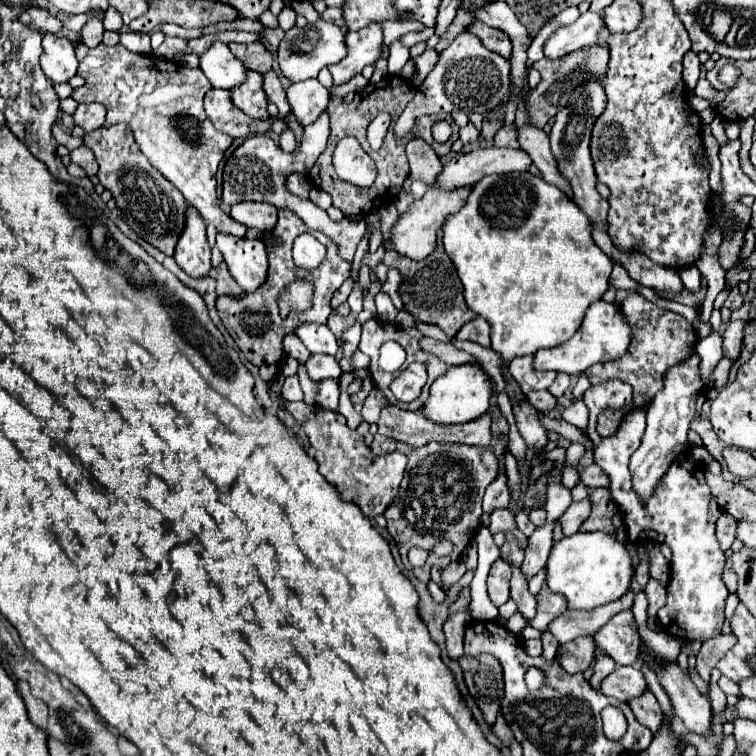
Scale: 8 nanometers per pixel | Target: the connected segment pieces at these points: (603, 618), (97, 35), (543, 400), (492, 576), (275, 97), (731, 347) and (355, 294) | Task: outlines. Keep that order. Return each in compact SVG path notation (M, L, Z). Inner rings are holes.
M629 590L623 598L617 602L609 602L605 606L599 606L597 610L591 610L589 614L577 614L577 612L563 612L549 624L549 632L559 640L559 644L571 642L577 636L595 634L603 624L613 618L613 614L619 614L621 610L627 610L633 606L633 590Z
M91 20L85 24L85 28L81 30L81 40L87 44L87 46L99 46L101 44L101 38L103 38L103 24L99 20Z
M533 390L527 394L527 400L531 406L535 406L539 412L547 412L553 410L557 404L557 398L553 398L547 390Z
M495 560L487 578L489 598L495 606L501 606L509 600L509 580L511 580L511 564L505 560Z
M269 70L269 72L265 74L263 88L265 88L267 98L277 104L277 108L279 108L279 112L281 112L281 118L285 118L287 112L289 112L289 102L287 102L285 90L283 90L283 86L281 86L281 82L279 82L279 78L277 78L277 74L275 74L273 70Z
M733 320L723 330L723 356L737 360L741 356L743 346L743 330L747 322L745 320Z
M355 286L353 288L353 292L349 294L349 306L351 306L351 312L353 314L357 314L357 312L361 312L361 308L363 308L363 292L361 292L361 288L359 286Z

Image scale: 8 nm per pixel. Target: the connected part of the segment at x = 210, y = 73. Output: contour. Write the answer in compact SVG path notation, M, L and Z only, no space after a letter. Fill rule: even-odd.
M215 42L203 56L199 56L199 60L199 66L213 84L213 88L233 90L247 80L249 68L245 68L245 64L231 54L227 44Z

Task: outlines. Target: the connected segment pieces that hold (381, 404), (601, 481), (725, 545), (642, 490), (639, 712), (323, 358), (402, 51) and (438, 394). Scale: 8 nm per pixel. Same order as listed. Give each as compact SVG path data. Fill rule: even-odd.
M377 388L371 391L368 397L365 399L361 415L363 420L368 424L374 424L380 417L382 408L384 409L388 405L387 399Z
M591 464L589 468L581 470L581 472L579 472L579 478L581 478L583 484L585 484L587 488L591 488L591 490L595 490L595 488L607 488L607 486L609 486L609 476L607 476L597 464Z
M723 512L716 521L715 535L721 548L729 550L731 544L735 542L735 530L737 530L737 520L726 512Z
M693 354L693 358L689 358L689 362L681 362L681 366L677 366L677 368L673 366L673 370L669 370L669 374L665 374L665 388L649 404L647 430L643 434L641 446L631 456L631 464L629 464L633 490L642 501L655 494L655 488L661 482L663 474L677 460L677 456L681 456L689 448L689 442L687 442L689 422L695 416L695 398L697 398L699 390L703 388L701 380L699 380L697 364L699 364L699 356Z
M645 690L641 696L631 698L631 700L629 700L629 706L631 706L635 718L637 718L643 726L649 726L649 728L653 730L653 734L657 734L657 730L661 728L663 712L661 712L659 702L657 702L657 698L653 696L653 692L651 692L651 690Z
M311 354L305 362L307 374L313 380L325 380L325 378L339 378L343 374L341 366L335 362L333 356L329 354Z
M395 40L389 46L389 74L399 76L403 66L407 64L407 60L409 60L409 48L405 48L399 40Z
M461 364L449 368L443 376L439 376L431 384L431 396L423 406L423 412L433 422L461 424L485 414L491 406L491 398L493 398L493 382L489 374L479 364Z

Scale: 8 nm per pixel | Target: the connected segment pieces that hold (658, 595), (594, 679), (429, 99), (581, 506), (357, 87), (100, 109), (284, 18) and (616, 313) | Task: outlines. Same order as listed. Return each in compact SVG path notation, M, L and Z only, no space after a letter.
M649 578L647 586L645 586L645 594L647 594L647 600L649 600L647 614L649 614L649 618L655 618L657 610L665 604L665 584L661 584L655 578Z
M601 650L601 654L597 654L597 658L595 658L595 664L593 664L593 670L595 670L595 672L593 672L589 684L597 690L601 678L605 678L605 674L611 674L611 670L613 670L615 666L617 666L617 664L613 664L613 658L609 658L609 656Z
M459 34L449 48L439 54L439 62L427 74L423 84L417 88L413 100L407 104L403 114L411 118L419 118L423 114L473 114L473 112L489 112L497 108L509 90L509 60L499 54L489 52L473 34Z
M585 498L581 502L573 502L569 506L569 510L559 518L561 526L563 526L563 534L569 536L569 534L579 532L579 526L589 518L589 514L591 514L591 500L589 498Z
M357 74L346 83L331 88L330 95L344 97L350 92L357 93L363 90L368 83L369 81L365 79L362 74Z
M79 104L75 114L73 114L73 120L85 132L95 130L97 126L103 126L103 122L105 122L105 106L101 106L101 104Z
M285 6L283 12L279 14L279 28L289 30L295 26L295 10L291 6Z
M597 300L585 312L585 322L581 324L581 330L577 330L577 334L569 342L555 346L555 348L543 348L543 350L535 352L535 368L567 372L567 374L581 374L597 362L611 362L611 360L623 358L629 352L631 340L633 340L633 328L631 328L629 320L625 318L621 306L615 302Z

